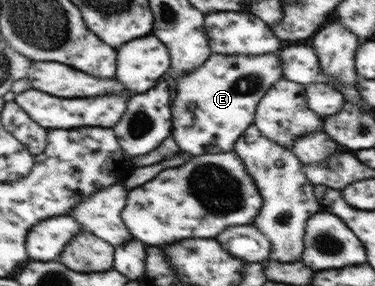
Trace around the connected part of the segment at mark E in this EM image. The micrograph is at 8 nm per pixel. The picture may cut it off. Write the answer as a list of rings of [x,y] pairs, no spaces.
[[[280,53],[262,55],[212,55],[189,76],[176,79],[176,98],[170,101],[173,120],[173,138],[179,144],[181,152],[195,156],[233,151],[235,141],[249,126],[254,124],[256,106],[263,94],[278,80],[284,78],[281,69]]]

